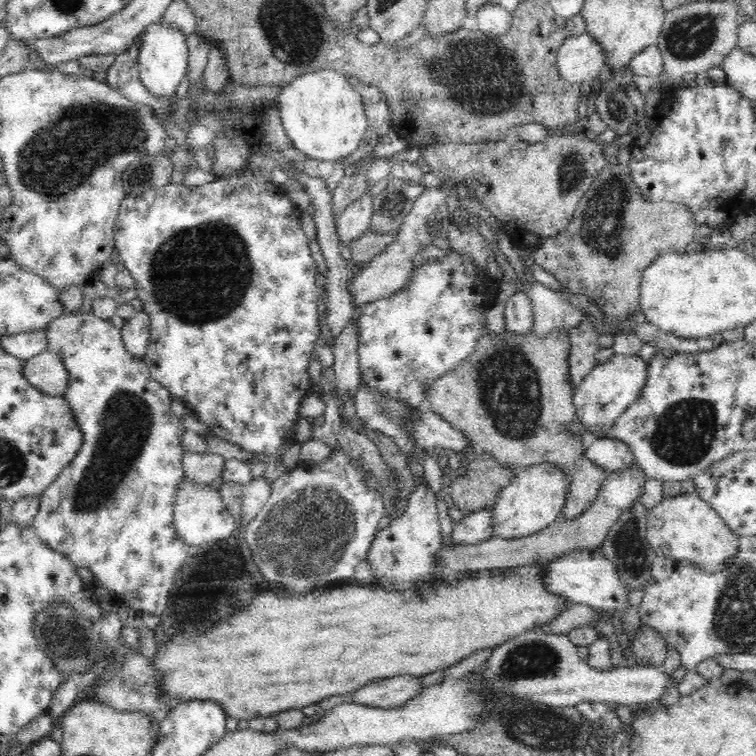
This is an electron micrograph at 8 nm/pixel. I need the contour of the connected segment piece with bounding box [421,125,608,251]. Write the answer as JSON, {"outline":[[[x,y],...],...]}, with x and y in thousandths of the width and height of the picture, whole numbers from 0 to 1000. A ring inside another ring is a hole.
{"outline":[[[755,167],[749,171],[731,171],[722,180],[721,185],[717,188],[696,188],[690,185],[685,179],[679,179],[673,183],[664,185],[664,188],[643,187],[635,189],[594,189],[570,192],[557,197],[557,212],[563,213],[569,220],[570,229],[579,230],[585,235],[590,235],[598,243],[614,243],[619,249],[627,249],[630,253],[630,261],[636,267],[636,270],[653,286],[660,302],[675,311],[677,321],[684,329],[696,329],[705,332],[717,319],[729,319],[738,310],[743,308],[745,304],[751,302],[757,288],[759,287],[762,275],[765,274],[766,266],[770,259],[780,249],[784,239],[790,235],[794,225],[799,222],[803,216],[798,201],[799,193],[791,185],[786,184],[784,179],[780,179],[771,167]]]}

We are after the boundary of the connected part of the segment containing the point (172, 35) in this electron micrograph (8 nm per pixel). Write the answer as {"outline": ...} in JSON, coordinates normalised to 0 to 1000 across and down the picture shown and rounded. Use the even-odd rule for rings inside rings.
{"outline":[[[214,19],[205,29],[194,34],[181,52],[183,85],[188,108],[206,127],[217,128],[233,122],[238,106],[250,93],[251,56],[249,45]]]}

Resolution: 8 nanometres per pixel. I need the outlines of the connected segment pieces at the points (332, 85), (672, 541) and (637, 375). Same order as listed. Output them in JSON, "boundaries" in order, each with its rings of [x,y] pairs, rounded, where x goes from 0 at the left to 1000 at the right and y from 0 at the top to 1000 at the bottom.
{"boundaries":[[[[442,91],[401,98],[374,114],[368,128],[372,135],[373,159],[378,176],[389,192],[407,204],[410,210],[421,214],[450,213],[452,209],[466,206],[471,198],[485,189],[487,175],[491,169],[478,116],[463,112],[459,103]]],[[[921,651],[896,657],[878,659],[856,683],[856,710],[873,737],[890,735],[910,742],[915,749],[937,759],[962,757],[967,743],[981,731],[976,706]]],[[[813,467],[804,479],[790,481],[758,520],[762,550],[767,550],[774,563],[804,563],[847,521],[853,505],[854,487],[856,480],[847,471],[820,467]]]]}

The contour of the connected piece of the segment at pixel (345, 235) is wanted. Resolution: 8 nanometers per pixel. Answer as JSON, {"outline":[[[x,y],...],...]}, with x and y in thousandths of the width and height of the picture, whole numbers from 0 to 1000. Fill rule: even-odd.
{"outline":[[[489,251],[471,265],[446,291],[446,310],[451,317],[463,320],[471,312],[484,308],[491,300],[491,288],[496,279],[496,263]]]}

